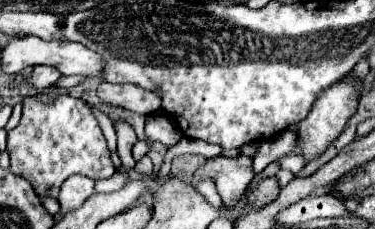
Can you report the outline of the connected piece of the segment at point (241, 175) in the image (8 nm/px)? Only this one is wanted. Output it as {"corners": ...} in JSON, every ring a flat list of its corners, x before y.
{"corners":[[239,154,237,158,209,158,209,168,215,168,215,188,221,194,225,206,233,206,255,176,253,160,245,154]]}

